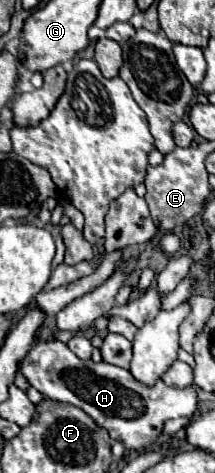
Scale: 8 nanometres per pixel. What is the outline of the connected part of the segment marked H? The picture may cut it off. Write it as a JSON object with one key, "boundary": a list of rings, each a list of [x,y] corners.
{"boundary":[[[41,340],[23,358],[21,372],[27,382],[51,400],[63,400],[83,408],[101,428],[107,428],[113,440],[121,440],[127,450],[151,446],[159,436],[163,422],[169,418],[191,418],[197,410],[197,396],[193,388],[173,388],[163,380],[147,388],[139,384],[129,370],[111,364],[95,364],[93,360],[79,360],[67,344],[59,340]]]}

